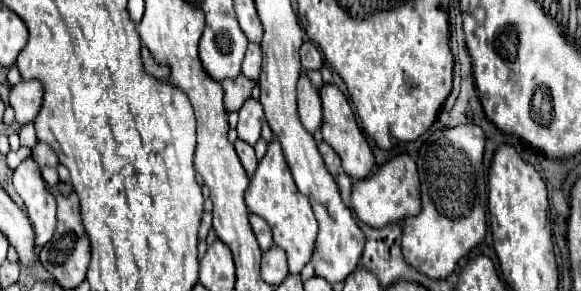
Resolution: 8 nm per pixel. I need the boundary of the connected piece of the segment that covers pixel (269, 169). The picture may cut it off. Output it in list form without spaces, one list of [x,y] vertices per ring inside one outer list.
[[[272,140],[268,144],[268,150],[264,154],[264,158],[258,162],[258,168],[254,172],[254,176],[250,178],[250,186],[246,190],[246,206],[252,214],[264,218],[268,222],[268,226],[272,228],[274,234],[274,244],[280,246],[286,256],[288,256],[288,268],[290,274],[300,274],[300,270],[308,264],[312,248],[314,248],[314,240],[318,234],[318,220],[310,208],[310,202],[306,196],[302,196],[292,180],[290,168],[284,160],[282,148],[278,140]]]

